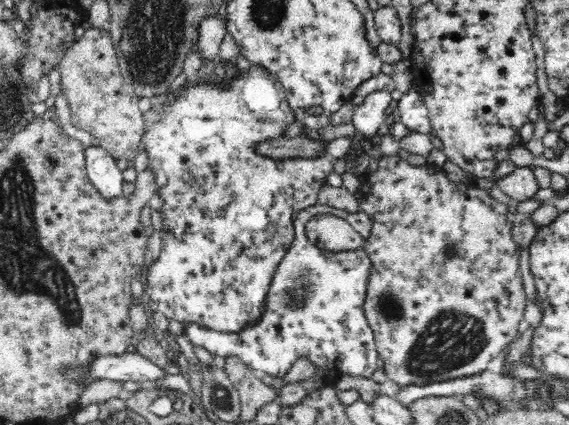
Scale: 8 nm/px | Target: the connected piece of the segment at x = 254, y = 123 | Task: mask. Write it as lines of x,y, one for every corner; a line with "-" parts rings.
251,65
250,68
246,72
239,71
239,74
233,76
229,82
225,84
214,84
210,81
202,81
198,80
194,84
186,85
182,87
179,85
177,89
168,90
163,96
159,96
156,98
152,98
152,106
149,110
143,112
142,119
144,119
144,134
142,134
142,138
140,138
140,144
142,146
142,150
146,151
146,157
140,161
140,169
148,170
148,172
152,171
154,173
154,190
156,194
158,194
163,200
163,206
159,210
161,214
161,218
163,221
164,226
162,226
162,241
161,241
161,250
160,250
160,257
156,262
150,265
149,268
146,269
145,275
143,276
142,280
144,283
144,303
146,306
151,308
154,313
162,313
164,316
168,317
172,320
177,320
182,326
189,325
190,323
194,323
196,325
202,325
206,327
206,329
218,331
219,333
235,333
247,328
252,328
256,326
256,323
261,321
262,315
266,310
267,305
267,297
270,294
270,286
272,286
272,280
274,280
274,274
276,274
276,270
278,270
278,265
286,256
286,252
290,250
290,246
292,246
292,242
295,240
295,227
294,227
294,219
295,216
299,211
303,209
310,208
312,206
317,205
318,203
318,193
320,189
326,184
326,176
332,173
332,159
330,157
322,157
316,159
310,158
268,158
267,156
262,156
257,151
257,146
264,141
271,141
272,139
277,139
286,135
286,128
290,126
293,122
296,122
297,116
295,112
292,110
292,107
289,105
288,100
286,100
286,93
281,86
280,82
270,74
265,68
261,66
253,66

